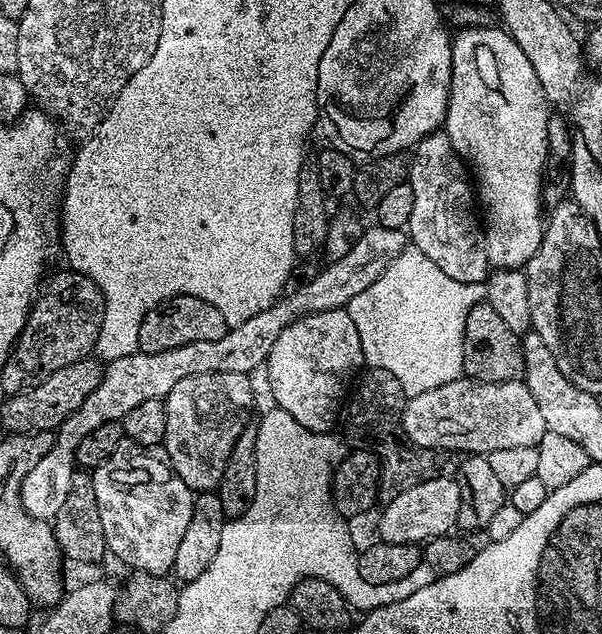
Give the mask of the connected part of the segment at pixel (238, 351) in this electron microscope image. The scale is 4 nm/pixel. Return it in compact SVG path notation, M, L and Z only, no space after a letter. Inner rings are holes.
M377 225L367 226L352 245L352 249L348 249L348 253L344 253L344 257L327 262L325 264L327 267L315 279L310 279L304 285L299 285L296 290L279 298L278 302L273 303L268 309L256 313L256 317L248 317L248 321L229 328L224 333L224 337L216 337L216 341L192 341L188 345L180 345L176 349L164 349L164 353L144 353L139 350L135 355L109 360L105 364L100 385L96 385L96 389L92 389L92 393L88 393L84 405L80 405L80 409L76 409L76 413L72 413L72 417L65 419L59 425L58 430L53 432L52 449L48 449L48 453L44 453L44 457L40 457L40 461L36 461L36 465L32 465L32 469L28 469L28 477L24 477L24 481L20 485L20 501L26 512L32 517L47 521L53 521L57 517L60 513L60 505L64 505L64 501L68 501L68 493L72 489L76 470L74 454L80 441L84 441L84 437L88 437L88 433L92 433L92 429L100 429L100 425L105 423L121 421L124 413L129 413L134 406L142 404L143 401L165 400L166 395L172 393L173 387L179 381L184 381L184 377L196 377L200 373L244 373L245 375L254 373L257 367L259 370L265 364L272 345L276 345L278 334L294 319L300 319L312 311L336 311L345 308L352 301L352 297L356 297L356 293L364 293L368 288L373 287L375 281L384 273L384 269L388 269L388 265L392 265L392 261L396 261L396 257L400 257L400 253L407 246L408 235L405 230L384 229Z

